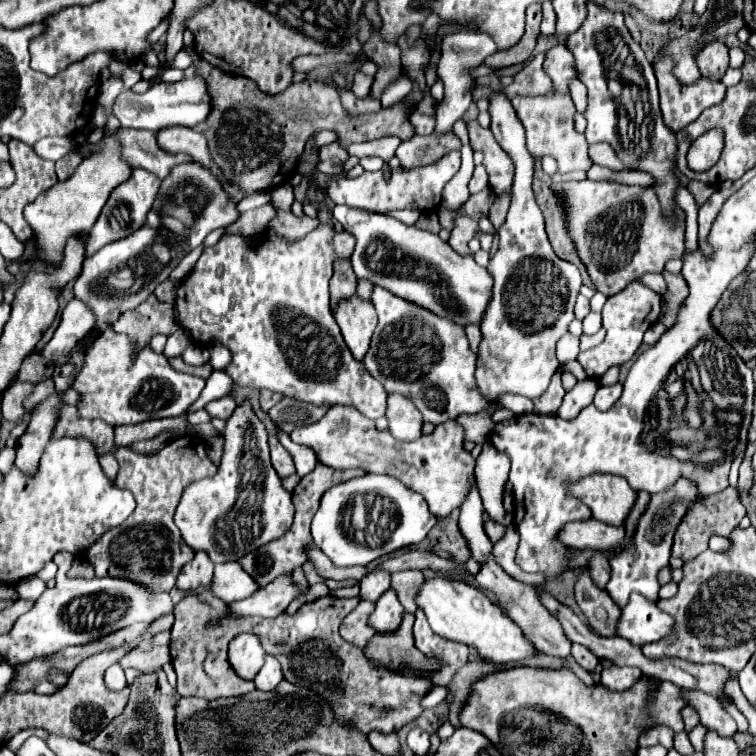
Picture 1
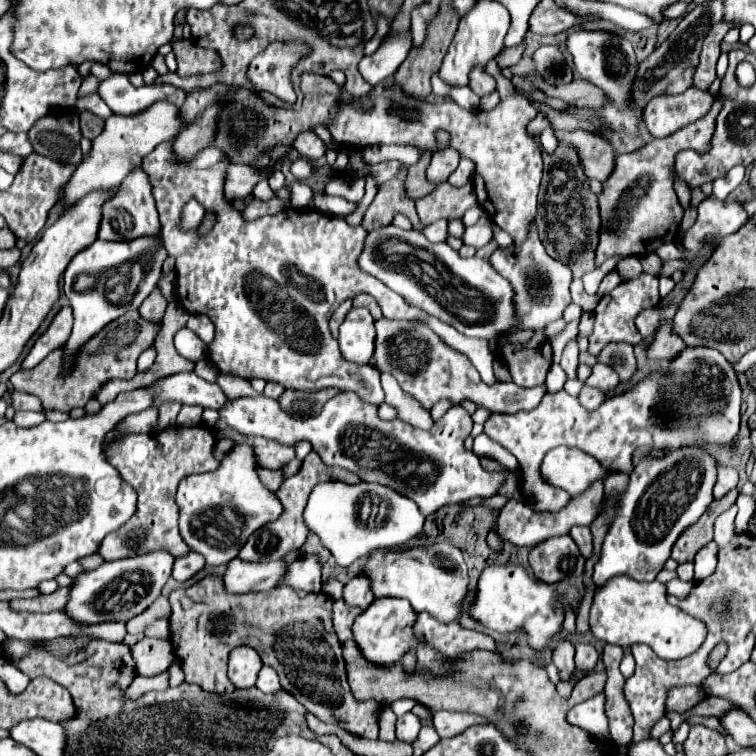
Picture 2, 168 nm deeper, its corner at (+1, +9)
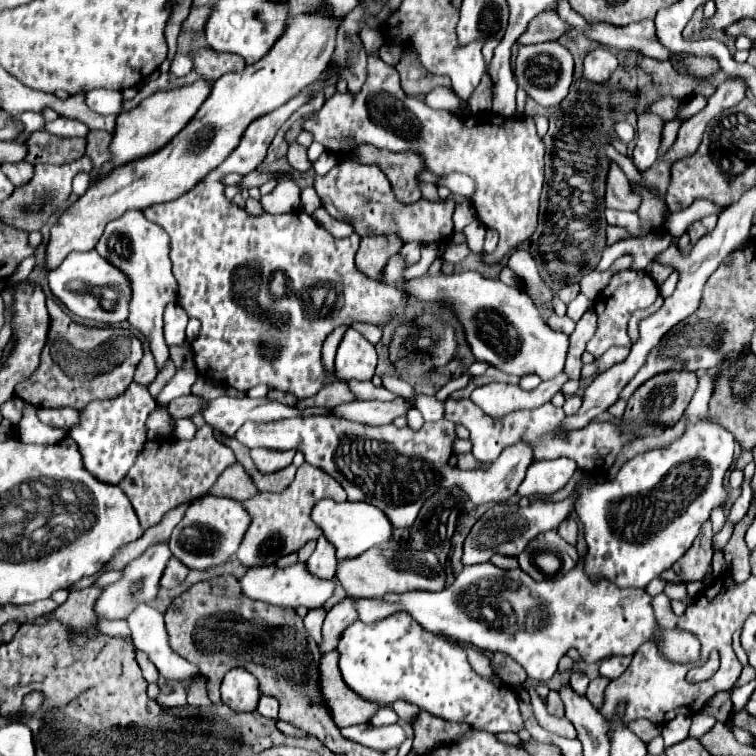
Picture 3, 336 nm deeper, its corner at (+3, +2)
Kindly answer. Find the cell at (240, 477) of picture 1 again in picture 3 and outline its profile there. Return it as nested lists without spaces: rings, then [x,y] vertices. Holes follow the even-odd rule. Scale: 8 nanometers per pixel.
[[[213,494],[199,496],[189,502],[183,520],[173,528],[169,548],[173,556],[179,558],[189,568],[209,570],[213,566],[223,566],[241,546],[251,520],[253,516],[247,512],[245,506],[241,506],[239,500]]]

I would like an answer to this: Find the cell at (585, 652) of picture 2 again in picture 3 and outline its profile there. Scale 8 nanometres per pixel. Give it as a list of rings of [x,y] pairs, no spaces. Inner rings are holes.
[[[571,672],[571,688],[579,694],[585,694],[587,686],[589,686],[589,678],[583,674],[583,672]]]

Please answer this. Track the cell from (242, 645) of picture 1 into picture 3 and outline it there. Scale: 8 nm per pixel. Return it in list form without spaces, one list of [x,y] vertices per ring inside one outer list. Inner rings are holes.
[[[231,668],[221,684],[221,698],[227,706],[237,712],[251,712],[257,708],[259,702],[259,688],[257,680],[245,668]]]

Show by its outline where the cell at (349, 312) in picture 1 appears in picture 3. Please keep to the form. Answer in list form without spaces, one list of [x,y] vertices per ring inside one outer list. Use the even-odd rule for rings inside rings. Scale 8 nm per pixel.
[[[349,328],[337,348],[335,374],[345,380],[371,380],[377,366],[375,346],[355,328]]]

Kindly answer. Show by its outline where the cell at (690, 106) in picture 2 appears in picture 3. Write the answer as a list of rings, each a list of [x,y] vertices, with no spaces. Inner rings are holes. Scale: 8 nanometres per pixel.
[[[643,112],[637,118],[637,142],[635,142],[635,150],[631,156],[637,170],[645,170],[645,166],[651,166],[657,160],[663,124],[665,124],[663,118],[651,112]]]

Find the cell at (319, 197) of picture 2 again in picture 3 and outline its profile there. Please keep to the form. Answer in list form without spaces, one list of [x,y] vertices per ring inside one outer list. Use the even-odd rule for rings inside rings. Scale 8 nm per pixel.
[[[305,188],[301,192],[301,204],[303,204],[303,210],[307,214],[313,214],[317,208],[321,208],[321,200],[319,200],[315,188]]]

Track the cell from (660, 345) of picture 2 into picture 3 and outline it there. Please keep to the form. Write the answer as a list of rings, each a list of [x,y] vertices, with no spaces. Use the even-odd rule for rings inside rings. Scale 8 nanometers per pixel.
[[[669,370],[663,374],[655,374],[645,384],[641,384],[639,390],[635,390],[631,394],[629,404],[625,408],[625,414],[623,414],[623,420],[625,422],[643,422],[647,418],[647,420],[657,420],[657,422],[663,422],[667,426],[673,426],[683,416],[689,400],[693,398],[695,388],[697,388],[695,372]]]

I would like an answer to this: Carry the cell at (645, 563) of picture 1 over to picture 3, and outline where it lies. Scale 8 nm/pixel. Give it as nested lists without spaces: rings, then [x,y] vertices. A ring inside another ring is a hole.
[[[711,368],[703,378],[699,378],[697,392],[685,410],[689,424],[683,438],[675,440],[667,448],[657,448],[635,456],[623,464],[611,482],[603,482],[593,486],[593,490],[585,490],[585,494],[581,494],[577,500],[575,512],[583,524],[583,534],[589,544],[589,552],[583,560],[585,574],[591,578],[591,582],[609,580],[619,588],[647,588],[653,578],[657,578],[685,554],[685,550],[697,538],[701,524],[709,520],[711,510],[723,504],[727,496],[723,488],[723,476],[733,464],[735,438],[723,426],[705,420],[711,398],[711,376],[715,372],[717,368]]]

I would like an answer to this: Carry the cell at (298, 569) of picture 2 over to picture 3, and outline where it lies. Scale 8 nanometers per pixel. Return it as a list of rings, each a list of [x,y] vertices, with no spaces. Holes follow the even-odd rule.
[[[317,538],[317,548],[311,554],[311,558],[307,560],[307,572],[313,574],[315,578],[321,580],[331,580],[335,576],[337,570],[337,560],[333,554],[333,546],[329,546],[329,542],[325,542],[325,538]]]

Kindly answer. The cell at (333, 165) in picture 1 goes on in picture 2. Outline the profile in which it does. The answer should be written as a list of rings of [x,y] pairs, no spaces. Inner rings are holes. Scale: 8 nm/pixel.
[[[305,131],[305,133],[299,133],[297,135],[297,139],[295,139],[295,143],[291,145],[301,157],[305,157],[307,161],[317,161],[317,159],[321,159],[325,153],[325,145],[323,145],[323,141],[313,133],[313,131]]]

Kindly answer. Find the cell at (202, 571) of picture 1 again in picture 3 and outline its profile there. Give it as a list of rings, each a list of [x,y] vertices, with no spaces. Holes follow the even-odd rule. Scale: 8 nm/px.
[[[171,558],[169,566],[165,568],[165,574],[161,578],[161,586],[163,588],[175,588],[187,578],[187,574],[189,574],[189,568],[185,568],[185,564],[181,560]]]

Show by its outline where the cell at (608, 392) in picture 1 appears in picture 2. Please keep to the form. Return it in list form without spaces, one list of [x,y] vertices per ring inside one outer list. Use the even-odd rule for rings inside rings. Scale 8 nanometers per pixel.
[[[583,385],[583,389],[581,389],[581,393],[579,393],[577,399],[579,399],[579,403],[581,403],[587,411],[593,411],[593,409],[597,409],[597,407],[605,401],[605,393],[599,391],[599,389],[595,389],[595,387]]]

